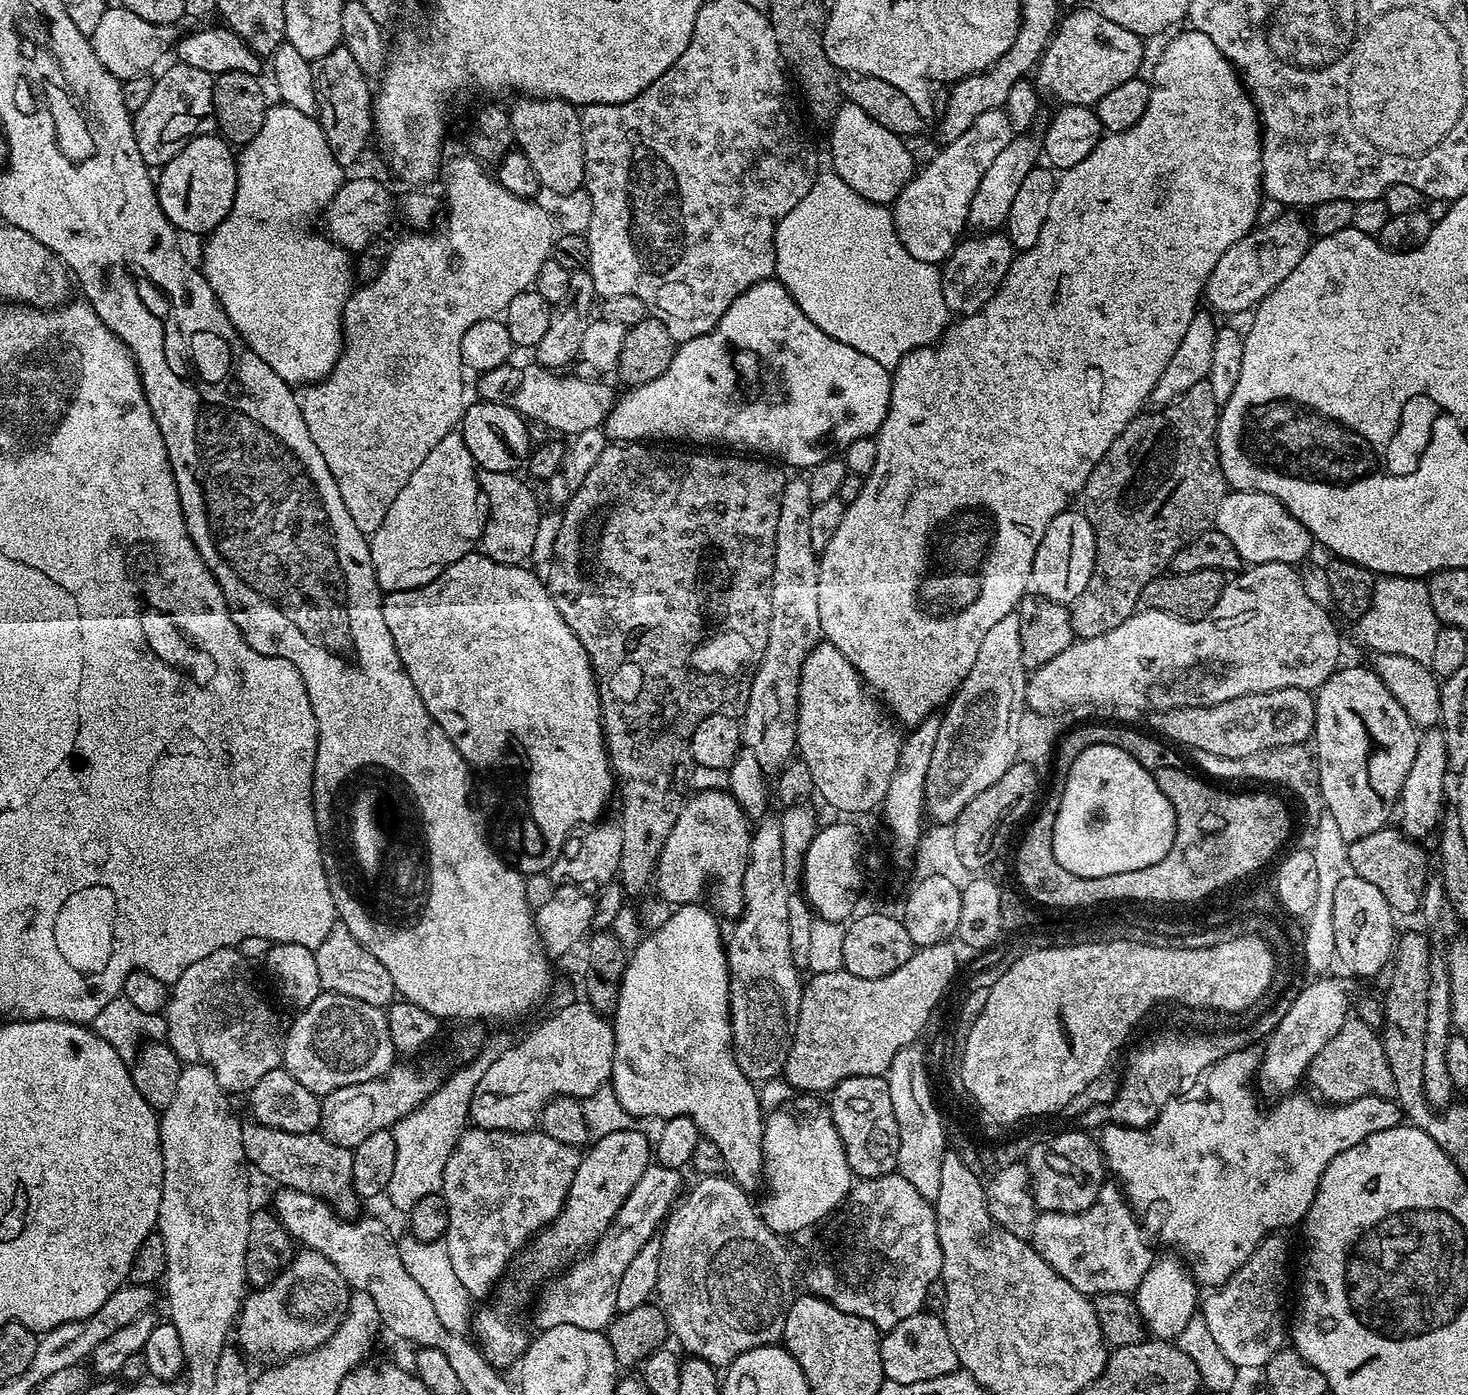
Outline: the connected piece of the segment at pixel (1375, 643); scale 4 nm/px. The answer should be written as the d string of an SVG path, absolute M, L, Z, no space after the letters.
M1381 576L1372 585L1372 601L1370 606L1366 610L1366 614L1359 617L1358 624L1360 624L1360 640L1368 648L1373 648L1373 653L1387 654L1390 656L1402 655L1402 656L1414 656L1417 658L1431 658L1434 654L1434 638L1438 638L1438 630L1440 629L1441 622L1439 618L1434 614L1434 610L1430 606L1430 594L1428 593L1428 585L1423 579L1414 576Z

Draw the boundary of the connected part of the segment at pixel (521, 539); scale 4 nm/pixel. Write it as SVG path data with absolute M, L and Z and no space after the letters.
M485 471L478 476L486 501L486 519L479 547L485 556L499 564L523 565L527 561L524 559L535 550L536 539L540 536L540 504L532 493L533 485L527 479L519 480L518 477L516 472Z

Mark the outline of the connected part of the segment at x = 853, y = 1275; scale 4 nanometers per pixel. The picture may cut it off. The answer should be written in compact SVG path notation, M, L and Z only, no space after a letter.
M899 1174L890 1176L879 1176L869 1180L857 1179L853 1183L852 1191L848 1194L848 1199L844 1201L842 1207L835 1213L834 1221L836 1225L832 1228L832 1245L824 1248L812 1260L812 1265L804 1272L804 1284L809 1293L813 1296L821 1296L826 1302L838 1306L846 1314L854 1314L858 1318L866 1318L874 1327L881 1330L887 1330L898 1326L898 1322L906 1322L914 1314L925 1311L928 1291L930 1286L941 1279L940 1271L942 1270L942 1246L938 1242L938 1226L936 1225L936 1210L933 1201L922 1198L918 1190L914 1190L911 1182L906 1182Z

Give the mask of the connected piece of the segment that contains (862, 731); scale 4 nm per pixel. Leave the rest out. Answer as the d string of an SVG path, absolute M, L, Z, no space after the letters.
M827 642L817 644L800 675L796 747L799 759L810 770L815 795L840 812L879 809L894 766L898 766L902 736L888 725L889 717L879 707L842 650Z

